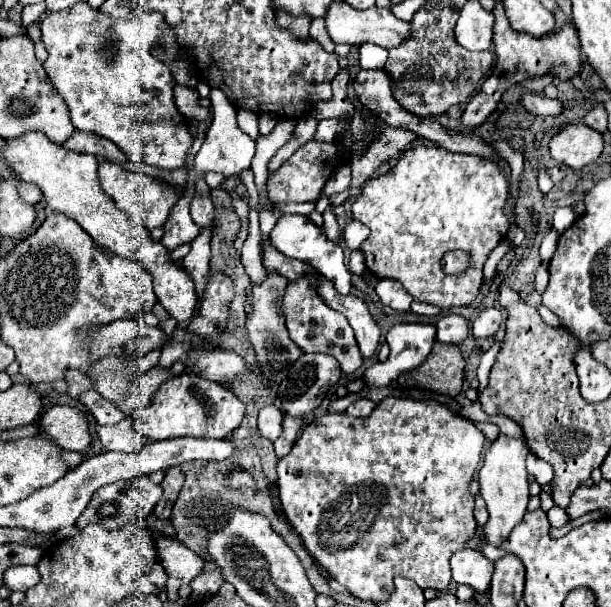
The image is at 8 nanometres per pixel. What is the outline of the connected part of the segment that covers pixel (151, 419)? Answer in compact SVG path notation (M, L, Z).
M183 373L179 377L167 379L155 391L153 403L149 407L131 413L133 427L145 435L149 441L163 441L173 437L193 437L209 435L215 439L229 437L243 419L245 405L235 397L235 393L219 383L201 379L197 375Z

